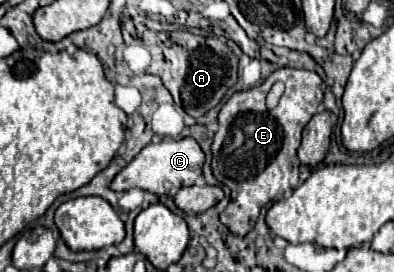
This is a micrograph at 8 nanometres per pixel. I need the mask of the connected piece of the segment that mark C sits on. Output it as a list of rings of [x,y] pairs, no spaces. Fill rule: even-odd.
[[[163,138],[161,142],[151,142],[147,144],[111,182],[111,188],[115,192],[125,192],[131,188],[141,188],[141,190],[149,190],[157,196],[161,194],[169,194],[171,190],[179,190],[181,186],[193,186],[195,180],[201,176],[201,168],[203,168],[203,152],[199,148],[199,144],[193,138],[179,138],[179,140],[171,140],[171,138]]]

